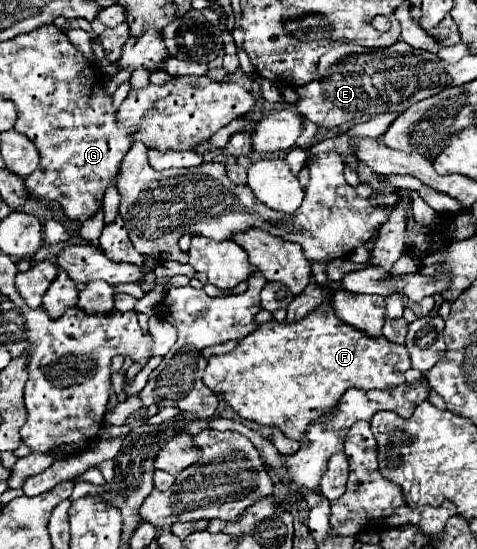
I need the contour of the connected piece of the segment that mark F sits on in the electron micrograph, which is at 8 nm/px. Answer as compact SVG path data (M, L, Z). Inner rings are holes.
M320 304L314 312L294 324L280 324L270 320L258 326L258 330L250 332L246 338L242 338L230 354L210 358L204 382L216 394L224 394L224 400L242 418L254 420L262 426L278 426L286 434L286 438L300 440L306 432L306 426L330 414L348 388L386 390L390 386L400 386L404 384L404 372L408 368L410 356L404 344L386 342L384 336L370 338L362 330L338 322L334 310L330 310L328 304Z

